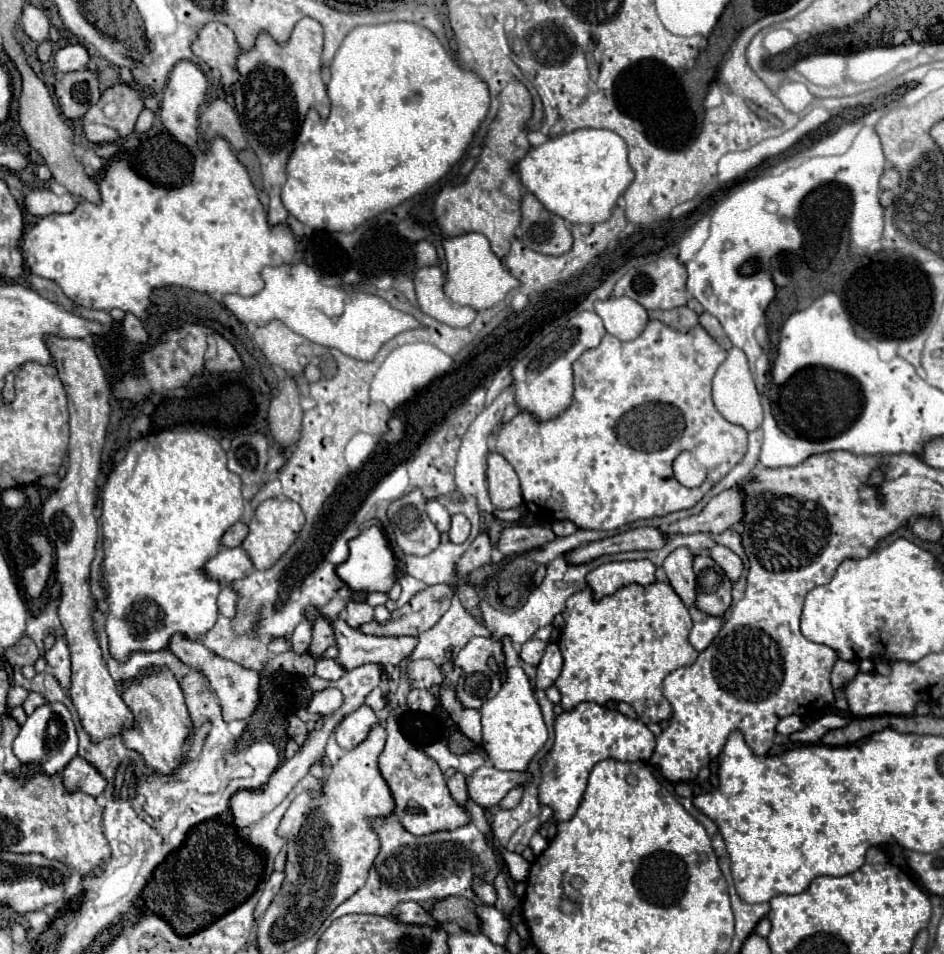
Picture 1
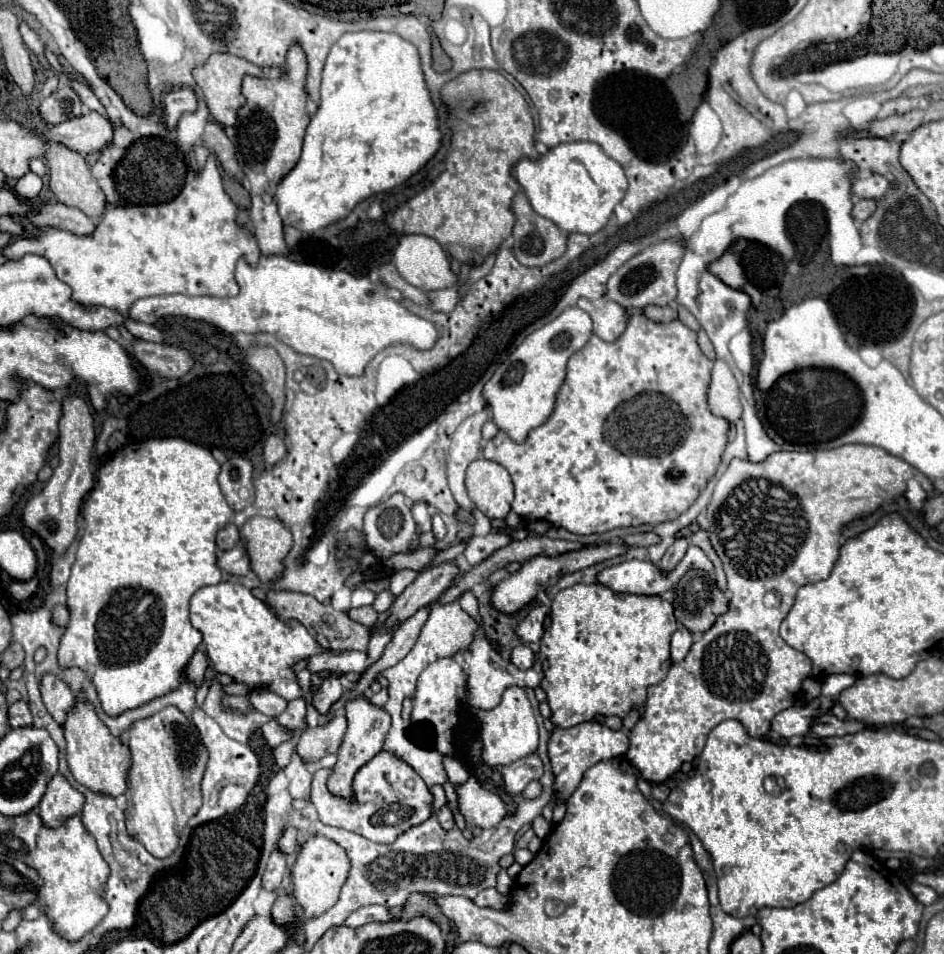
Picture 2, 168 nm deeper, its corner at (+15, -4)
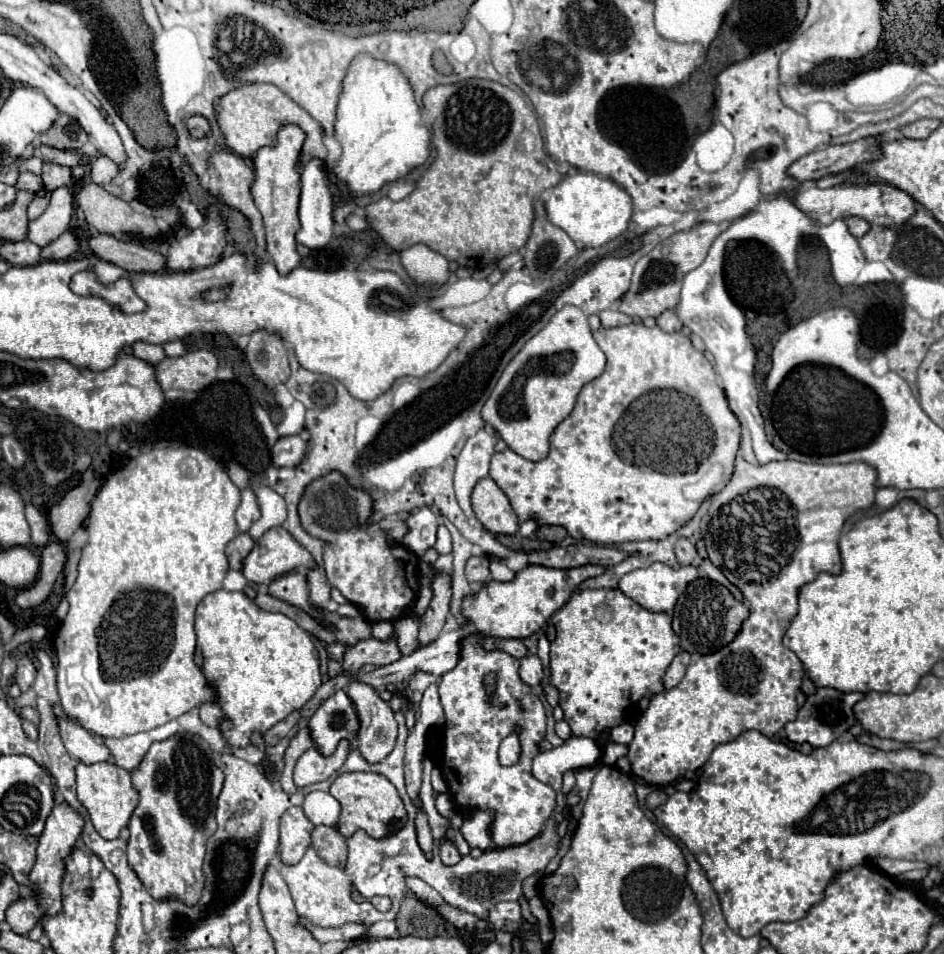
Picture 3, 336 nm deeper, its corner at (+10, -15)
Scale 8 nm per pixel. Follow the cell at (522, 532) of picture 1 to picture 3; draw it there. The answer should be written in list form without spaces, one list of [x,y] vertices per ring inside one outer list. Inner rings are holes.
[[[480,556],[480,558],[470,558],[466,562],[466,578],[468,582],[486,582],[490,576],[490,558]]]

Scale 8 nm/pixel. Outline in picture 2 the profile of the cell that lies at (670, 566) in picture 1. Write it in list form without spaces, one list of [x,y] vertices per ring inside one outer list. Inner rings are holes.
[[[677,537],[677,539],[675,539],[675,543],[667,549],[667,553],[663,555],[663,559],[659,561],[661,569],[671,571],[671,569],[673,569],[673,565],[677,565],[677,563],[681,561],[681,557],[683,557],[683,555],[685,555],[685,551],[687,551],[687,547],[689,547],[689,539],[687,539],[687,537]]]

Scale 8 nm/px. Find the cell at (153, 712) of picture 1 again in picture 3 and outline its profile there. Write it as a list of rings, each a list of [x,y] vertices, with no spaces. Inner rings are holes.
[[[190,732],[154,742],[146,760],[138,764],[138,772],[132,774],[140,802],[128,824],[128,862],[156,900],[174,896],[186,904],[198,902],[204,886],[204,844],[216,830],[214,810],[222,780],[224,774],[214,764],[212,748],[202,736]]]

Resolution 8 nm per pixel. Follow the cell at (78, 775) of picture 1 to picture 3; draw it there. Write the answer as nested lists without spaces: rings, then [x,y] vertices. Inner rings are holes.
[[[66,802],[56,804],[54,810],[50,812],[50,816],[46,818],[46,828],[40,834],[40,844],[38,844],[38,860],[36,860],[36,864],[34,864],[34,868],[30,872],[30,880],[36,884],[38,894],[36,896],[30,896],[30,898],[22,898],[22,900],[14,902],[6,910],[6,922],[10,924],[10,930],[12,932],[16,932],[20,936],[26,936],[40,922],[40,918],[44,914],[52,916],[52,914],[60,912],[60,908],[62,908],[60,882],[62,882],[62,876],[64,876],[64,856],[72,850],[74,842],[80,838],[82,824],[84,824],[82,814],[76,812]]]

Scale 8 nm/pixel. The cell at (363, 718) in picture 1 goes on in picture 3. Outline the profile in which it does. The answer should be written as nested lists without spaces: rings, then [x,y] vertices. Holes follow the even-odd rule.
[[[342,740],[330,756],[322,756],[322,752],[316,746],[312,746],[296,762],[294,784],[298,788],[304,788],[308,784],[314,784],[314,782],[320,782],[320,780],[334,776],[340,770],[340,766],[346,762],[348,752],[350,752],[348,740]]]

